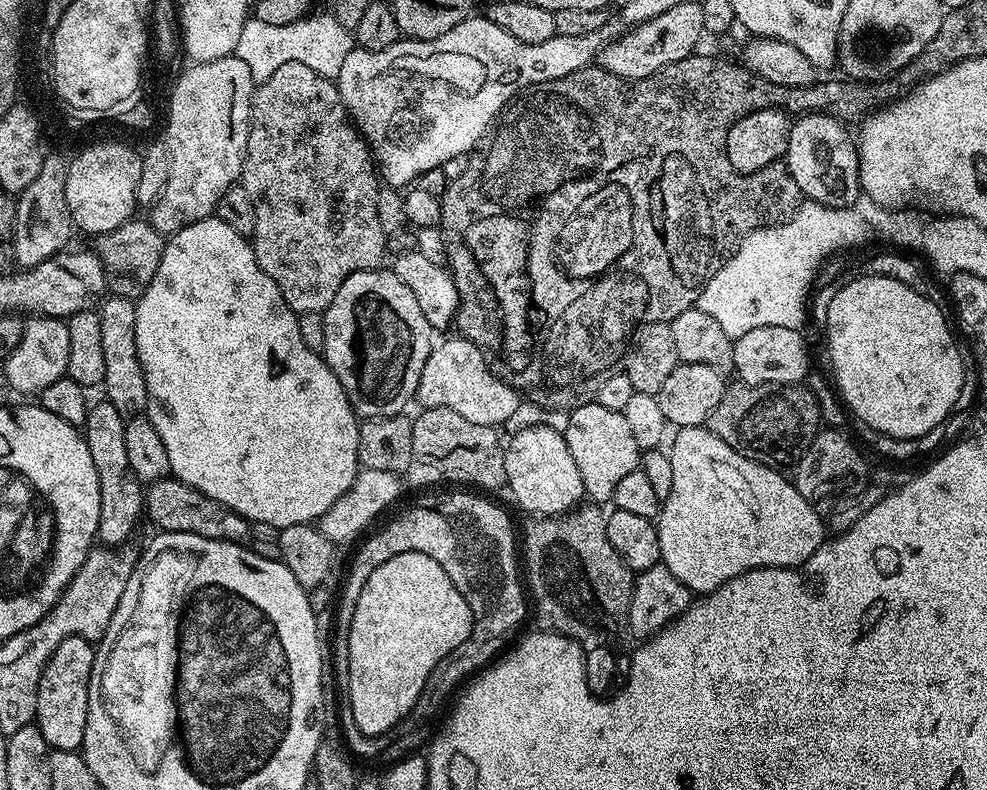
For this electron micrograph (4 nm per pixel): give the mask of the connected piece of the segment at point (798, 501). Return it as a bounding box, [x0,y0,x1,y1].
[655,427,826,594]

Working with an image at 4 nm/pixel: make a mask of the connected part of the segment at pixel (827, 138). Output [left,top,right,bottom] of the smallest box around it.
[786,112,861,208]

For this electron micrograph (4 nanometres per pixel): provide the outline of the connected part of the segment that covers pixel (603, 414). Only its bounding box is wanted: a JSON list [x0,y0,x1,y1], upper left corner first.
[564,402,642,502]

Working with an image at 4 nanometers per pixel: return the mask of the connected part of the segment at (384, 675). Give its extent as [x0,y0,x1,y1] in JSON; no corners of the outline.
[350,552,474,737]

